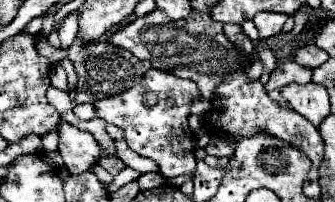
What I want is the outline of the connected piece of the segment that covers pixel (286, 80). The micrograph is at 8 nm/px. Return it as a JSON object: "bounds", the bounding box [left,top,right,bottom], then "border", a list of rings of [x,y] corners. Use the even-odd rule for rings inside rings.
{"bounds":[265,60,311,92],"border":[[[285,60],[285,64],[277,64],[277,68],[271,72],[269,82],[265,84],[267,92],[271,90],[281,90],[283,86],[297,82],[297,84],[309,84],[311,82],[311,72],[309,68],[301,68],[293,60]]]}

